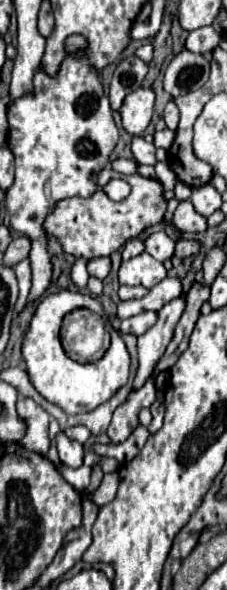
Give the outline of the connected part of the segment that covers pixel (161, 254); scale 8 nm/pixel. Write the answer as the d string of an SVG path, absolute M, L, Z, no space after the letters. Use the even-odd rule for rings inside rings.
M160 230L160 232L150 234L150 236L144 240L144 244L146 244L146 252L148 252L150 256L154 256L154 258L160 260L160 262L164 262L164 260L172 258L172 254L174 254L174 244L176 244L176 242L174 242L164 230Z

